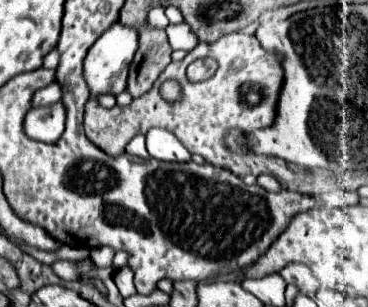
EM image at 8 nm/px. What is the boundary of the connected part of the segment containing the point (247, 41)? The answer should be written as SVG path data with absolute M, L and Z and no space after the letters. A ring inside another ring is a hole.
M236 32L236 34L222 36L214 44L202 42L184 60L170 62L162 70L158 80L160 80L158 86L154 84L144 96L134 98L132 104L122 106L122 108L114 106L114 108L105 109L96 100L88 100L86 110L84 110L86 136L98 148L102 148L104 152L114 156L114 154L122 154L126 144L134 136L146 134L150 128L158 126L158 128L170 130L192 154L200 154L206 162L228 168L238 176L272 174L284 184L284 188L298 190L298 192L310 194L310 196L336 190L334 172L330 172L330 170L316 168L316 170L310 170L310 174L308 174L308 170L292 170L290 166L286 166L284 160L278 160L272 156L258 156L258 154L250 154L250 152L238 154L238 152L226 150L224 138L230 130L240 130L242 134L246 134L256 128L268 126L272 122L278 92L282 86L282 64L278 62L278 58L274 58L274 54L262 50L260 42L254 36ZM198 58L214 58L218 62L218 70L212 78L208 78L204 82L190 82L186 78L186 68L188 68L188 64L192 64ZM166 78L174 78L182 84L184 96L180 102L168 104L158 94L158 86Z

